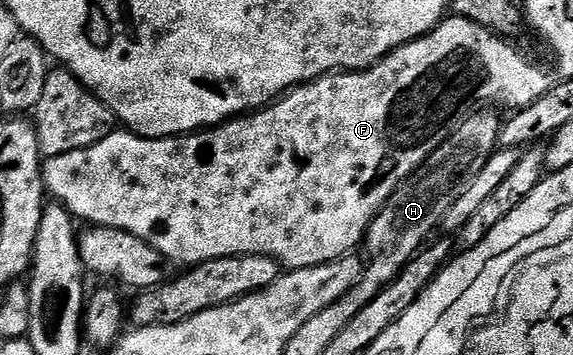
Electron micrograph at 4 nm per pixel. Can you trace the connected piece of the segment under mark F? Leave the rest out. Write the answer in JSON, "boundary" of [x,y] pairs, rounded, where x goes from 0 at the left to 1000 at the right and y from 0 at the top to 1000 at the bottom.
{"boundary":[[[782,48],[766,65],[756,87],[745,87],[728,110],[717,110],[709,127],[691,132],[670,158],[654,189],[639,200],[588,200],[545,223],[497,256],[480,290],[454,304],[429,324],[414,324],[379,358],[365,358],[353,369],[337,369],[325,380],[298,380],[288,392],[258,392],[239,380],[236,369],[204,363],[187,380],[171,408],[157,408],[150,420],[129,420],[129,431],[108,431],[79,445],[73,459],[77,524],[82,546],[96,569],[120,594],[134,620],[155,617],[155,631],[171,639],[197,639],[208,651],[227,656],[255,690],[276,701],[302,746],[340,746],[373,735],[380,724],[408,724],[410,718],[462,718],[482,730],[490,755],[518,763],[536,752],[553,752],[564,741],[585,741],[602,718],[620,710],[621,693],[637,682],[642,637],[675,572],[698,518],[717,504],[726,479],[771,408],[796,366],[812,318],[836,304],[839,296],[866,296],[874,279],[890,307],[923,301],[946,262],[965,242],[965,225],[942,189],[934,189],[904,135],[899,118],[878,99],[867,99],[855,79],[831,68],[827,56],[805,48]]]}

